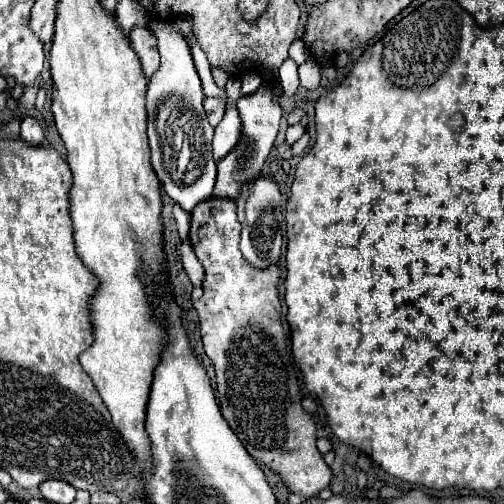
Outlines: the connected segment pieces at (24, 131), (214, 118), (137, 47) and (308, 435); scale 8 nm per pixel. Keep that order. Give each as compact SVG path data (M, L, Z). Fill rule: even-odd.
M25 116L25 118L23 118L23 122L21 122L21 136L23 136L29 144L43 144L43 142L45 142L41 124L39 124L35 118L31 118L31 116Z
M205 98L205 112L207 112L207 118L209 118L209 124L215 128L223 114L225 114L225 104L219 100L219 98Z
M135 28L135 30L129 34L129 40L131 40L131 48L135 50L135 54L137 54L139 60L141 60L145 78L149 80L149 78L157 72L157 68L159 68L157 38L155 38L153 34L145 32L145 28Z
M207 200L197 206L197 212L191 214L191 246L205 268L203 296L193 302L199 322L203 348L217 372L217 398L221 404L221 414L243 442L247 452L253 458L259 458L263 464L277 474L289 492L301 494L311 500L317 498L321 490L331 484L331 468L325 464L323 454L317 450L315 422L311 414L301 408L301 390L299 378L293 364L293 358L287 350L287 340L281 326L281 302L279 302L279 278L281 270L277 264L267 270L257 270L243 260L239 252L239 220L233 200Z

